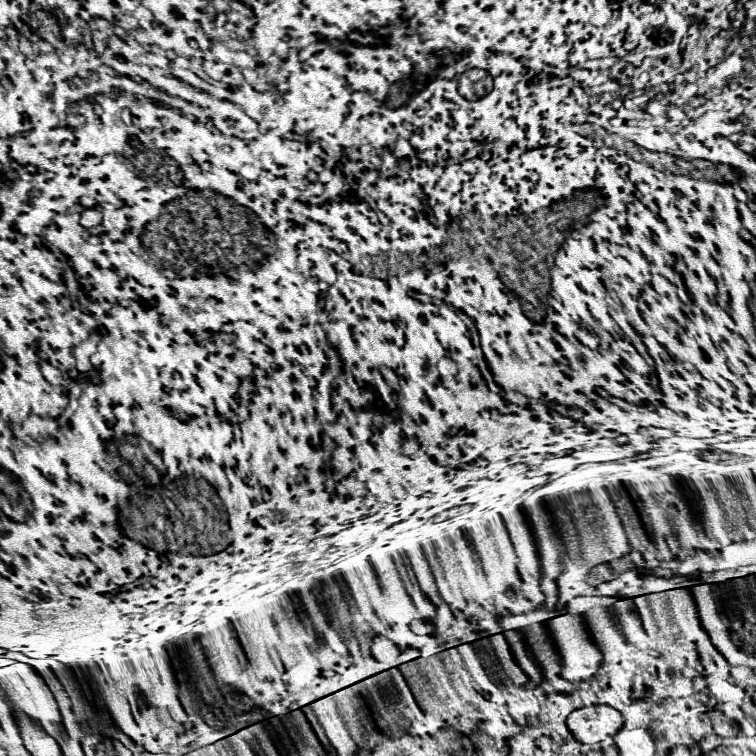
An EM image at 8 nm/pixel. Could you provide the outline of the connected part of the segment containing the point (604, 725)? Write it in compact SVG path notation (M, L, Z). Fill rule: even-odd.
M603 703L575 707L565 717L565 729L569 731L569 735L585 745L595 745L605 735L617 733L617 723L619 715L615 713L615 709Z

